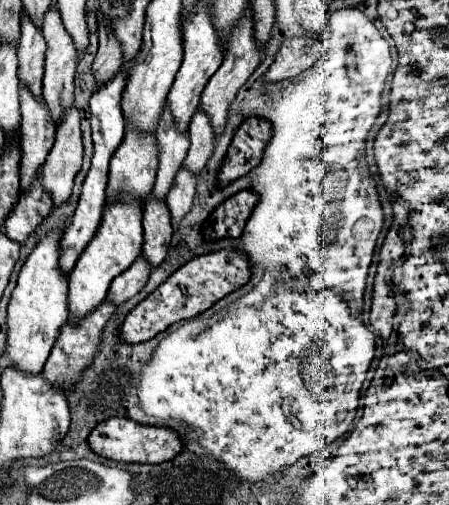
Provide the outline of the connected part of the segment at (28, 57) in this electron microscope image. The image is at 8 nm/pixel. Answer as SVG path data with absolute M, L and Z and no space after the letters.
M21 17L21 39L17 45L17 59L19 59L19 71L17 77L23 85L29 87L31 95L37 99L41 97L41 83L43 83L43 61L45 61L45 39L41 31L29 23L29 19Z

